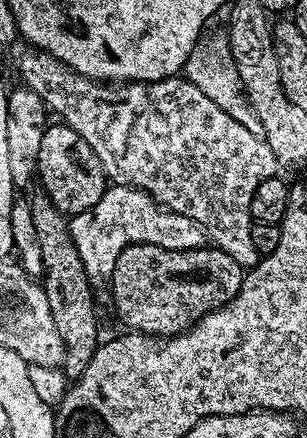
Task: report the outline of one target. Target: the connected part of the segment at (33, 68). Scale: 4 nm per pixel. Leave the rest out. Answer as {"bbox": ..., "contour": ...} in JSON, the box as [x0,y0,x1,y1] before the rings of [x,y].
{"bbox":[19,46,280,270],"contour":[[[30,46],[24,49],[19,56],[22,83],[29,91],[39,95],[46,107],[59,115],[56,117],[62,123],[77,130],[77,134],[89,142],[89,150],[97,154],[103,173],[112,185],[148,192],[170,212],[180,212],[185,214],[185,218],[193,218],[193,222],[205,229],[210,243],[229,254],[229,258],[236,260],[240,268],[246,270],[259,263],[261,257],[251,237],[253,194],[257,186],[265,182],[265,178],[280,171],[277,158],[264,138],[257,137],[236,118],[230,117],[221,106],[182,75],[164,80],[130,82],[91,80],[82,76],[77,69],[70,68],[66,62],[53,58],[48,52]]]}

